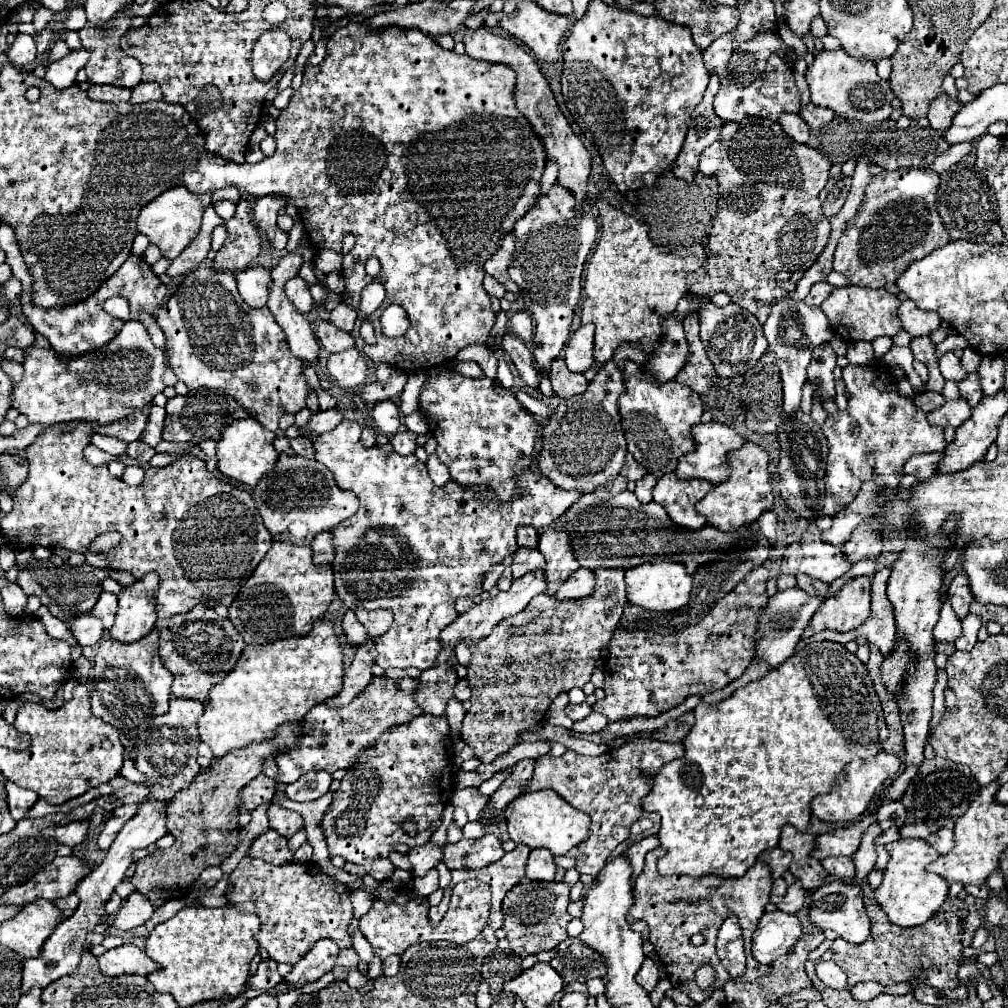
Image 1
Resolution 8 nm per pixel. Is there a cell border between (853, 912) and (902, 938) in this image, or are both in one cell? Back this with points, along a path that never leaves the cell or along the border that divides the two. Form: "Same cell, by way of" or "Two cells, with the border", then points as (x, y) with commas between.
Two cells, with the border (838, 937), (842, 937), (845, 941), (855, 945), (860, 945), (867, 940), (870, 933), (870, 919), (865, 911), (865, 907)

